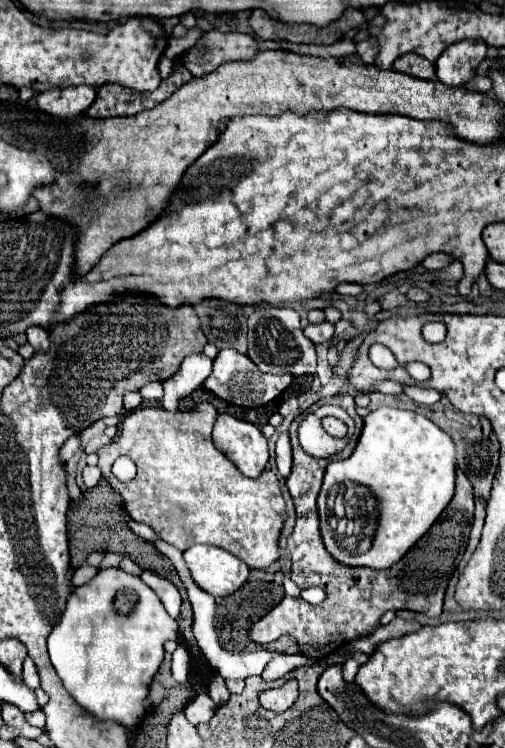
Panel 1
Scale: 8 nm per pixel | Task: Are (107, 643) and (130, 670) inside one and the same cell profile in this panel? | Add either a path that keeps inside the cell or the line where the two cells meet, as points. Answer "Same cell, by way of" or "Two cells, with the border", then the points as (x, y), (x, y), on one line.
Same cell, by way of (117, 662)

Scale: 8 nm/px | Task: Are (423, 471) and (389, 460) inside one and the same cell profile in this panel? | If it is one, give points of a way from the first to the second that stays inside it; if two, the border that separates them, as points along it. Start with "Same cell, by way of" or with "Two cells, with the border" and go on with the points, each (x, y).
Same cell, by way of (405, 468)

